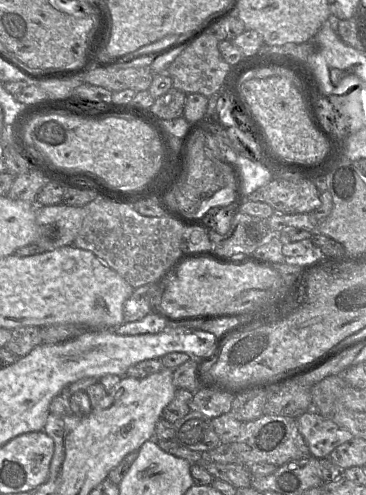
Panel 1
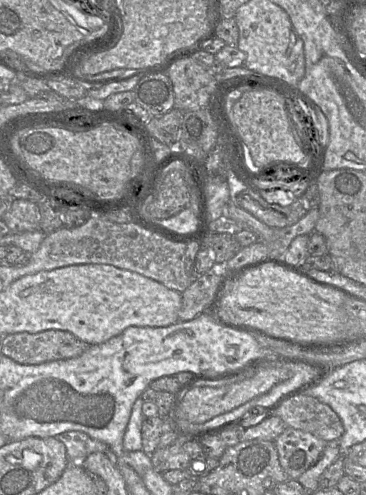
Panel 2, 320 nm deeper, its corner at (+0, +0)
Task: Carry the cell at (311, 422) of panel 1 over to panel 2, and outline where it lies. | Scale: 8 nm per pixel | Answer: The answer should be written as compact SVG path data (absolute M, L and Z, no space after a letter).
M287 427L275 440L281 467L290 479L303 474L327 446L338 446L339 440L325 441L314 435Z

